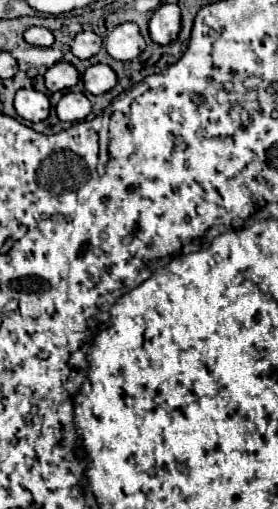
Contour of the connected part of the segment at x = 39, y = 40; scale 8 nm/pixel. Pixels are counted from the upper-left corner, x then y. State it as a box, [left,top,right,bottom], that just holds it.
[24,26,54,48]

